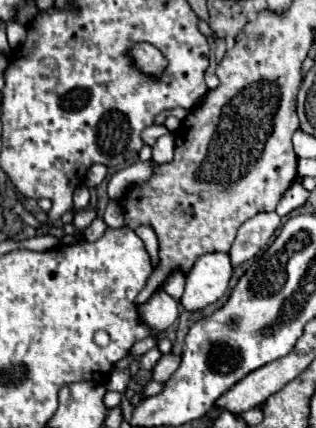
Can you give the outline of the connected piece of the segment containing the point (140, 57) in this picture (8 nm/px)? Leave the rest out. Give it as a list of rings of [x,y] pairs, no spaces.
[[[136,44],[132,50],[130,50],[130,56],[134,58],[136,66],[146,72],[146,74],[152,74],[152,76],[158,76],[162,72],[162,68],[166,66],[166,60],[164,56],[160,54],[158,48],[150,46],[150,44]]]

